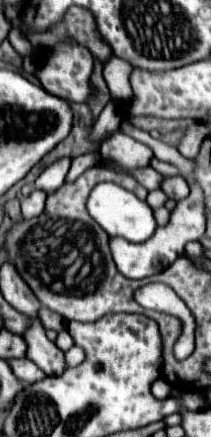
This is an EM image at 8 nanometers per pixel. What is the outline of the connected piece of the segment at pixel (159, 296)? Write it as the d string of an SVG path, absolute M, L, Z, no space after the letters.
M149 283L135 293L135 301L145 309L155 309L179 317L183 321L183 329L189 329L189 341L195 339L195 317L191 317L189 307L171 287L161 283Z

